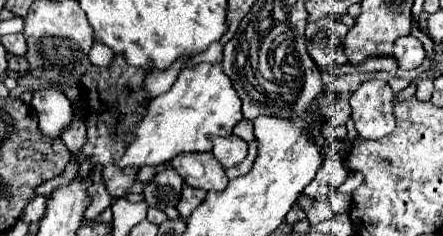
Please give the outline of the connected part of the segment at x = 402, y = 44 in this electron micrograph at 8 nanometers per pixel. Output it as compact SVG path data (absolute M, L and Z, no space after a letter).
M403 36L395 42L393 56L399 60L399 68L413 70L423 64L423 60L427 58L427 50L415 36Z

